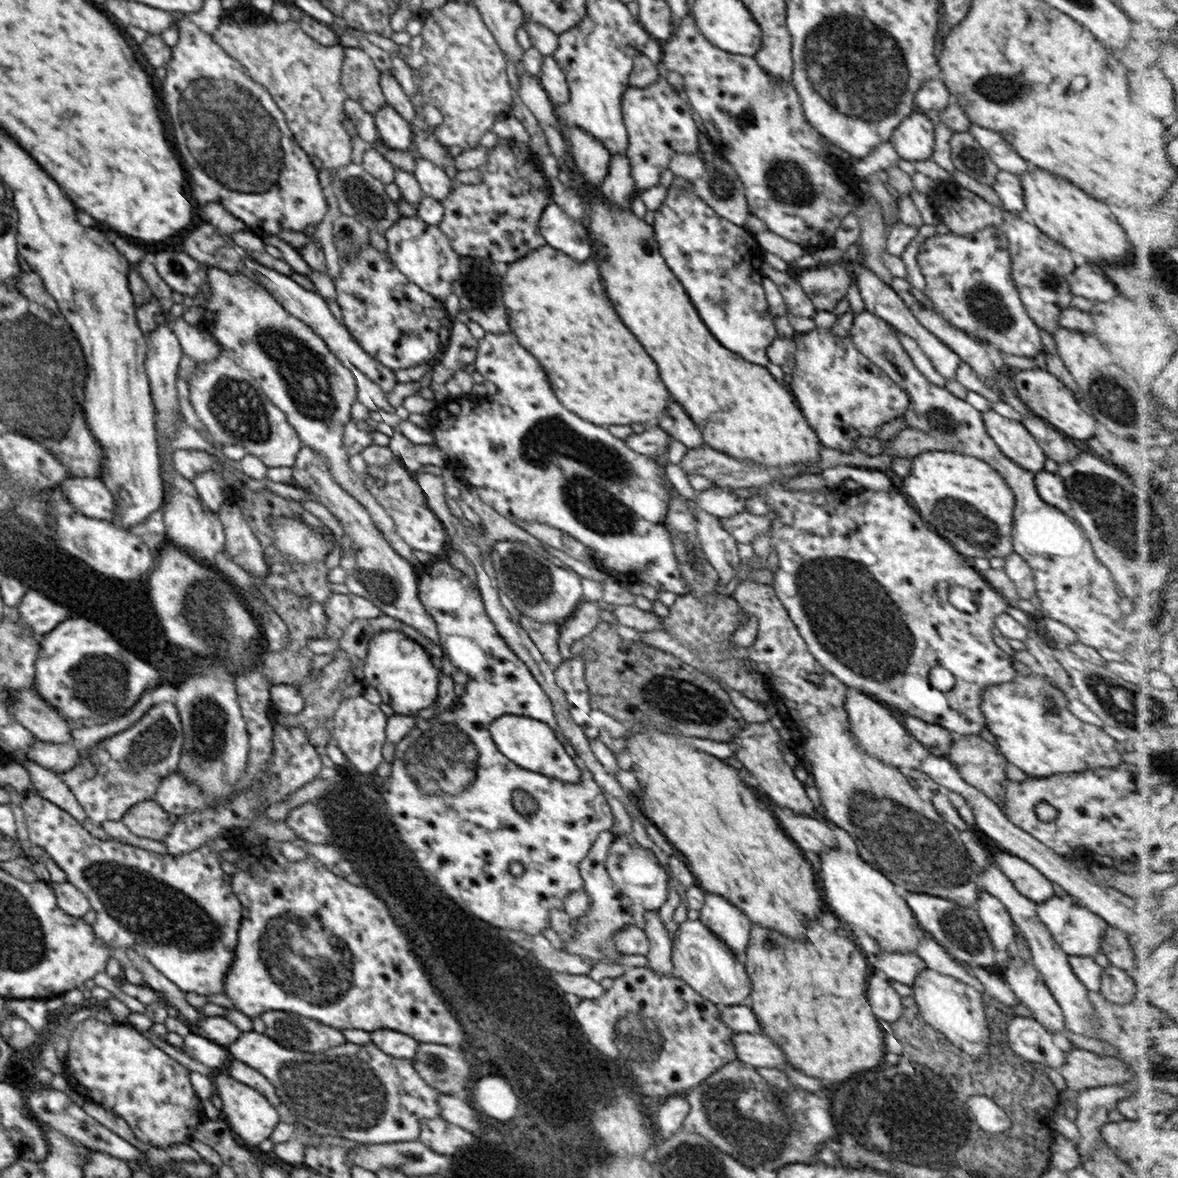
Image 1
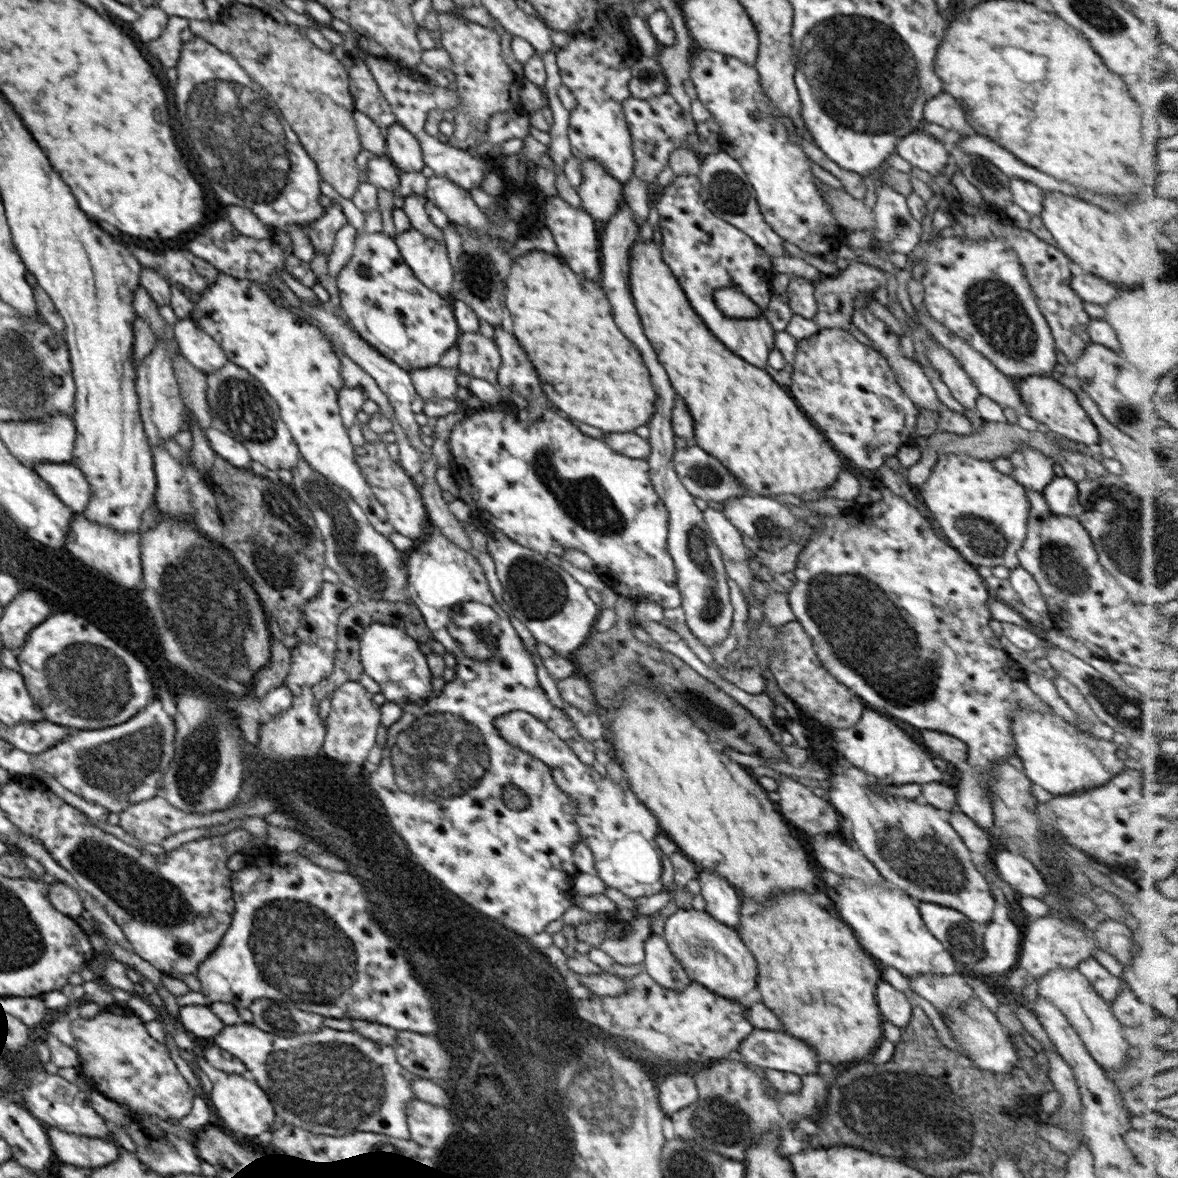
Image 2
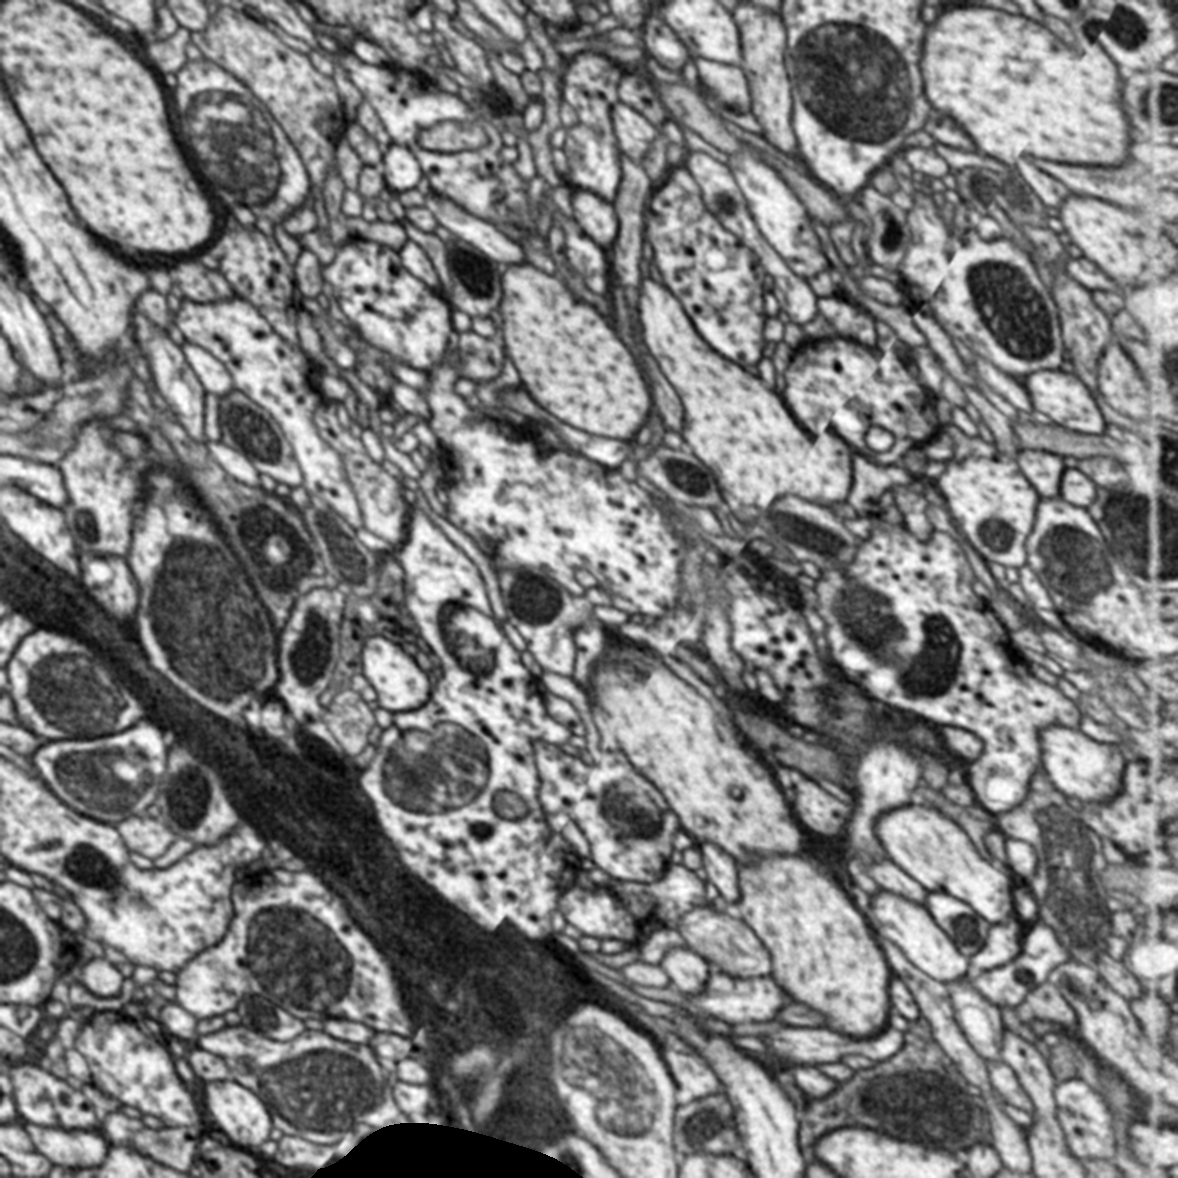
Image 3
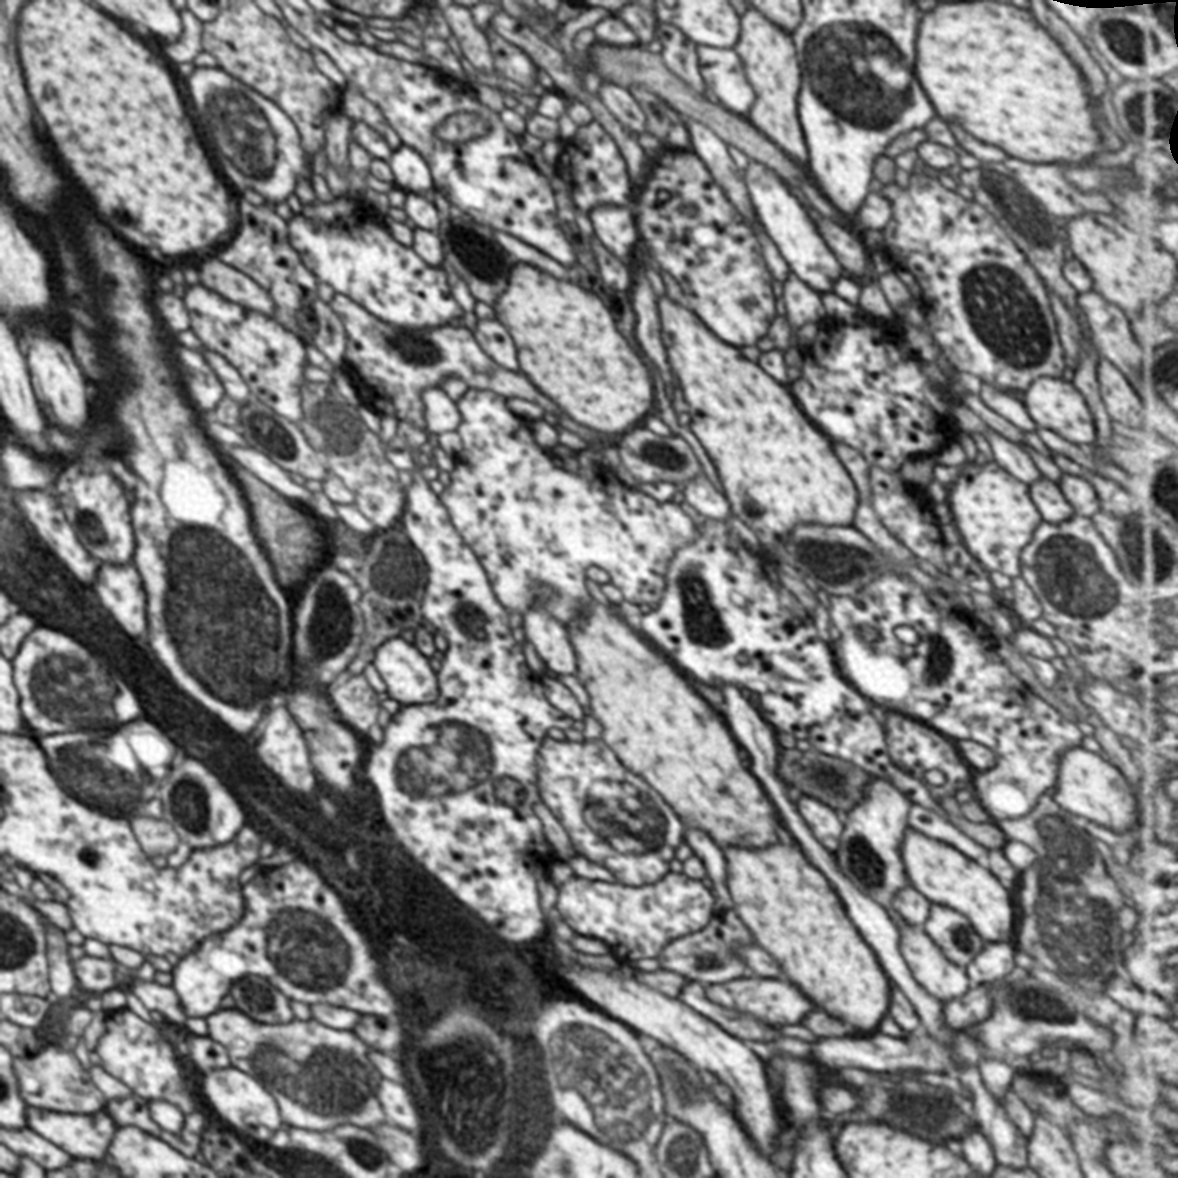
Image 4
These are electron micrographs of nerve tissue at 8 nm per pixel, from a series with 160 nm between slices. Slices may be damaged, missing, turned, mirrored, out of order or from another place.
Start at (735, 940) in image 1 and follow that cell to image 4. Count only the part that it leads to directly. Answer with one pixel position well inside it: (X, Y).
(714, 862)

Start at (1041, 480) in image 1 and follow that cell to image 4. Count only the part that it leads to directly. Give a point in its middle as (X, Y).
(1083, 498)

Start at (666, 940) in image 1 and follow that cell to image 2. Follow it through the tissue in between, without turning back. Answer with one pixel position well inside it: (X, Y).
(660, 964)

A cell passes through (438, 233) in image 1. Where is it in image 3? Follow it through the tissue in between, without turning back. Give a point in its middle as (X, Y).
(415, 259)

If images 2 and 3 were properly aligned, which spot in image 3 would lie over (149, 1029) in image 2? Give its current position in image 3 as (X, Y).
(143, 1037)

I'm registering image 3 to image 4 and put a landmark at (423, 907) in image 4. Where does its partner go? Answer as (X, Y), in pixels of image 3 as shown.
(417, 915)

